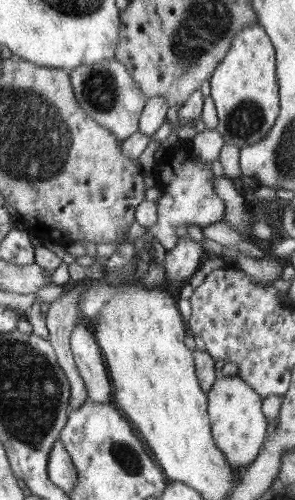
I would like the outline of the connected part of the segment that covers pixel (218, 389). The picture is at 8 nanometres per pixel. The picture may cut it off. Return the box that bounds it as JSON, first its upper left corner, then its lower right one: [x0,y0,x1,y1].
[207,375,269,475]

